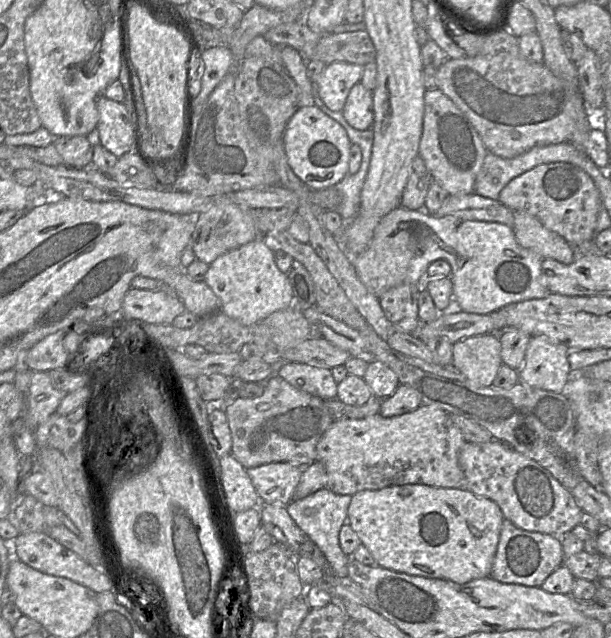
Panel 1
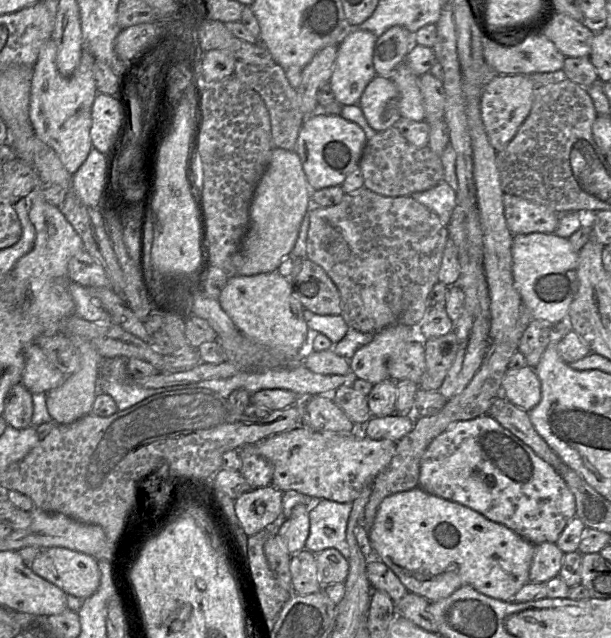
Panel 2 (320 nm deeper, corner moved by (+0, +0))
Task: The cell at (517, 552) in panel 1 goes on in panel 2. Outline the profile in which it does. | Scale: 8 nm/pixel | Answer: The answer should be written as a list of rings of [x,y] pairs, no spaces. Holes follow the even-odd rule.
[[[542,542],[535,545],[529,582],[547,582],[557,576],[561,569],[564,552],[555,543]]]

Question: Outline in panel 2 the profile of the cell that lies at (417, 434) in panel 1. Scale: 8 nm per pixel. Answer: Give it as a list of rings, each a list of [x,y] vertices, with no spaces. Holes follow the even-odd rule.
[[[298,426],[250,445],[256,445],[259,454],[273,466],[271,485],[280,491],[297,491],[312,499],[327,499],[338,503],[356,500],[363,489],[372,485],[374,479],[389,465],[396,450],[396,442],[392,440],[373,440],[356,431],[354,434],[317,432],[305,426]]]

